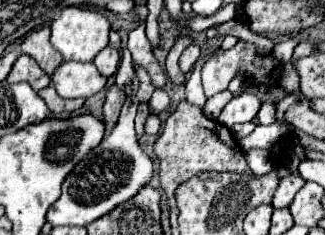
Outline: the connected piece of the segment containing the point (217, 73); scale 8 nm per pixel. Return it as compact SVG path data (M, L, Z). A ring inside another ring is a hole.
M238 41L232 49L218 49L204 65L202 65L202 85L206 97L212 97L228 87L234 79L236 71L242 69L246 73L246 81L272 85L276 83L282 65L272 55L258 55L256 47L246 41Z

